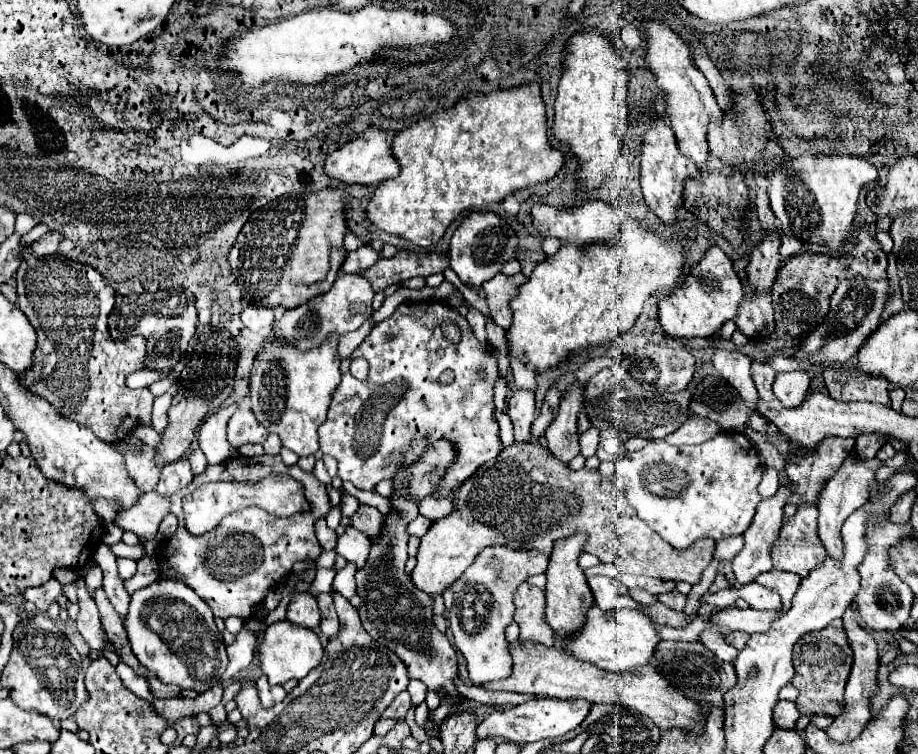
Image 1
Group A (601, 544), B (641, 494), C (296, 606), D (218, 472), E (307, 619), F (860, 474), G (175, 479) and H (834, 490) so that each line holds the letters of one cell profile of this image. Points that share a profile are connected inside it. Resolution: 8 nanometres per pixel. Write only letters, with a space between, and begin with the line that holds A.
A
B
C E
D
F H
G

